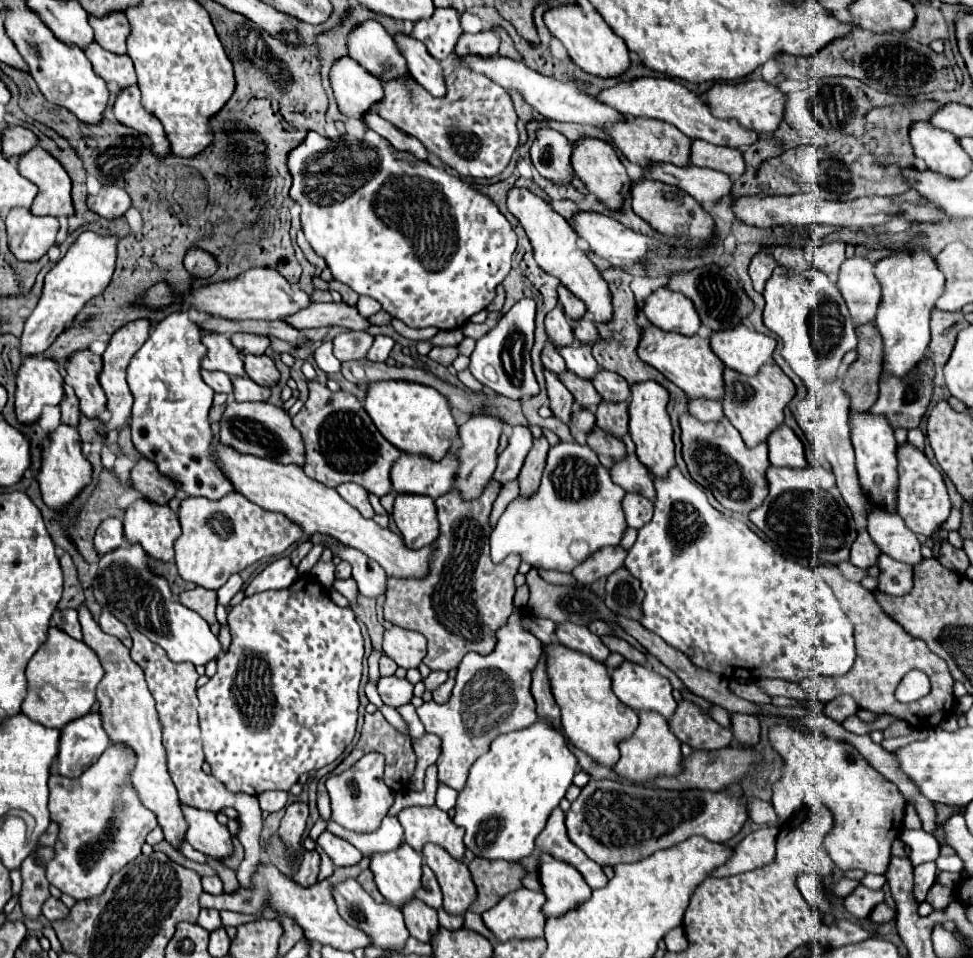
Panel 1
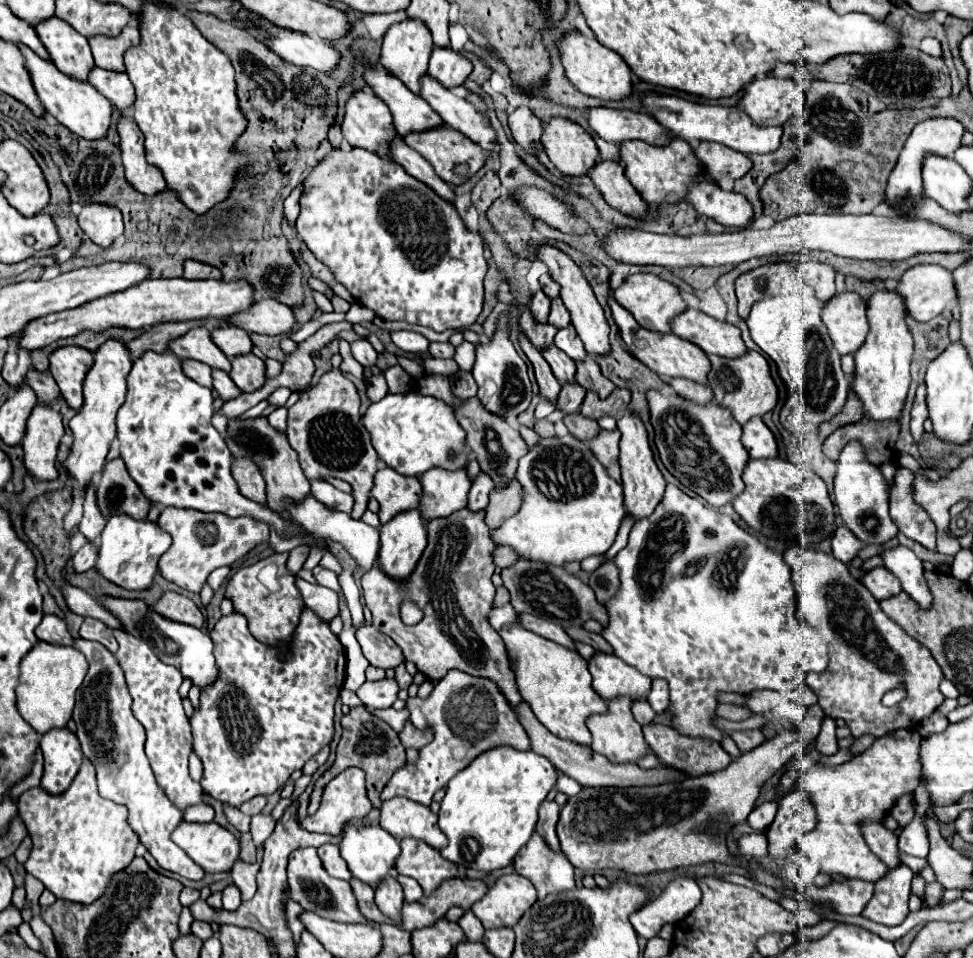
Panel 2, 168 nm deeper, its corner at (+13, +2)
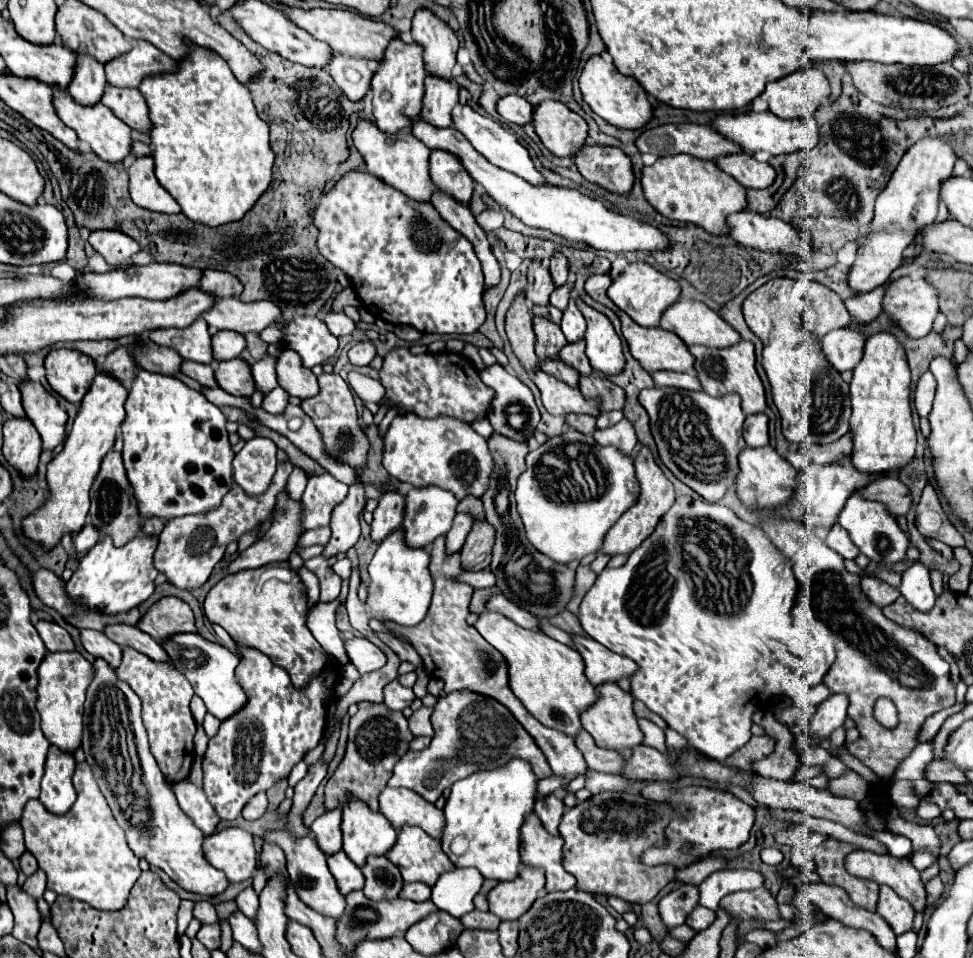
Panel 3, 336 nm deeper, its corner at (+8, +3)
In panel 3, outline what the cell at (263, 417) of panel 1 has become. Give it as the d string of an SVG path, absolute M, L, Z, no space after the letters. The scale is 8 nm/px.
M285 492L277 496L277 516L271 528L253 546L239 552L239 556L227 564L227 572L233 574L241 570L261 568L267 564L287 562L289 554L295 550L295 544L299 540L299 518L301 502L293 502Z

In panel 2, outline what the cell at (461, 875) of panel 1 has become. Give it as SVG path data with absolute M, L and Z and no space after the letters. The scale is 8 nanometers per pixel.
M408 837L400 843L400 847L402 853L396 861L396 871L400 875L414 877L422 885L424 895L432 895L442 881L452 879L458 873L458 867L452 861L444 859L440 851L432 849L424 841Z

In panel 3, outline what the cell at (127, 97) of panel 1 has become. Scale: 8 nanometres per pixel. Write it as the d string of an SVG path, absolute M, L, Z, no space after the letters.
M137 158L129 168L129 194L131 200L149 212L179 214L181 206L161 188L155 178L155 164L151 158Z

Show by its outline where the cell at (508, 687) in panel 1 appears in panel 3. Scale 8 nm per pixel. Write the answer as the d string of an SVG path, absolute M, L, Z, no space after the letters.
M451 692L439 698L431 722L435 730L431 744L421 752L409 750L405 756L401 756L401 760L395 764L395 772L389 780L389 786L403 786L415 790L427 802L435 804L437 798L457 780L467 778L479 770L501 768L513 758L529 762L537 780L549 778L553 774L535 740L497 700L489 700L487 696L477 696L473 692Z

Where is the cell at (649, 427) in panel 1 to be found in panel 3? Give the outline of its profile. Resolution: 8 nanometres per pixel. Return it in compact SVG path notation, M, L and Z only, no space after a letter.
M641 448L637 458L635 458L635 470L637 470L637 480L641 484L641 500L637 500L637 504L633 508L629 508L629 512L625 512L615 524L613 528L605 534L603 546L599 550L599 554L605 556L615 556L615 554L631 554L635 548L641 546L641 542L645 538L649 538L649 534L653 534L657 520L661 520L661 516L673 506L675 502L675 492L673 492L673 484L665 478L665 474L661 472L661 468L657 466L657 462L653 460L653 454L649 452L649 448Z

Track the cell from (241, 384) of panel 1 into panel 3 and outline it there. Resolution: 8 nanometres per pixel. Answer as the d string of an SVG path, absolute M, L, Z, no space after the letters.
M185 360L185 364L181 364L181 372L185 376L197 380L201 386L217 388L217 382L213 380L213 366L209 366L209 364L197 364L197 362Z

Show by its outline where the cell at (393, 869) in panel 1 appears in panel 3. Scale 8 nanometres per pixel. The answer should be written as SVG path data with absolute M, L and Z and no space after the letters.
M349 794L349 800L341 806L341 832L343 832L343 850L357 864L365 864L369 854L383 856L395 844L397 830L381 814L373 812L357 796Z

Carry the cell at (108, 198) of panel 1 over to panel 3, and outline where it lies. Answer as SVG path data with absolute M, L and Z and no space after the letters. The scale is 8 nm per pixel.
M91 232L89 244L113 268L133 266L133 256L141 250L141 246L135 240L129 240L129 236L121 232Z

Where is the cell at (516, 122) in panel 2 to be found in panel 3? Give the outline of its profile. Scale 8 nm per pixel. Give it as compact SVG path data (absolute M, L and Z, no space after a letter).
M509 94L509 96L499 98L497 112L507 122L515 122L519 126L523 126L523 124L527 124L527 122L533 120L533 106L525 98L521 98L517 94Z

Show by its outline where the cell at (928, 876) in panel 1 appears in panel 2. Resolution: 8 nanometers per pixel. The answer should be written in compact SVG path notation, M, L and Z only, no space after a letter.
M900 865L892 873L886 873L886 877L876 881L874 897L864 907L862 917L882 925L900 925L908 915L912 877L912 869L908 865Z

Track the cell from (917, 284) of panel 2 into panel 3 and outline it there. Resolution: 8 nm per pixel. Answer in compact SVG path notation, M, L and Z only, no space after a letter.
M897 278L885 288L883 312L909 338L923 338L931 332L931 324L939 314L937 292L923 278Z

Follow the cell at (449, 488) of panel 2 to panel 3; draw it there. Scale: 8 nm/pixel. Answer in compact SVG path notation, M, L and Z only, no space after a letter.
M411 488L405 496L403 534L409 548L427 548L453 524L457 498L441 488Z

